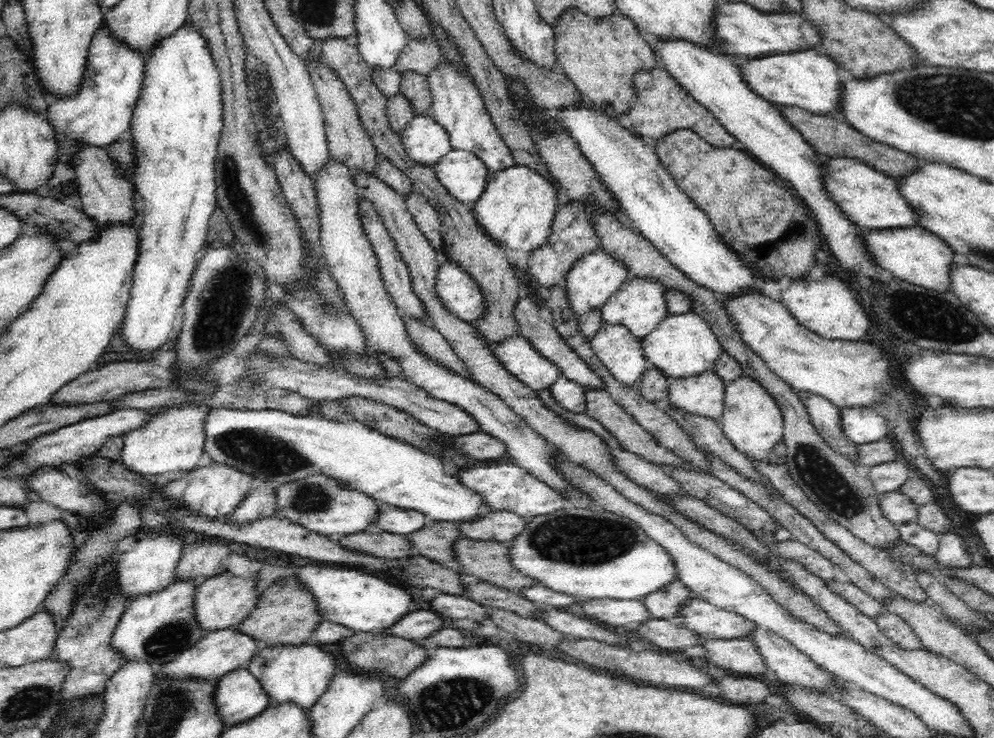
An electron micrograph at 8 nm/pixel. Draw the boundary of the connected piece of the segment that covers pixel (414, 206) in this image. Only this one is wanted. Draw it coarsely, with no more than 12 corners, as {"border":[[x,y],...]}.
{"border":[[416,190],[405,202],[422,235],[437,249],[444,251],[439,212]]}

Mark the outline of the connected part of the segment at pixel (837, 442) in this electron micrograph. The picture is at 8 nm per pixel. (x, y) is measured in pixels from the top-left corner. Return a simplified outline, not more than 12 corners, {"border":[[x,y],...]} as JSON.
{"border":[[800,392],[810,422],[836,451],[857,462],[857,446],[841,427],[841,409]]}

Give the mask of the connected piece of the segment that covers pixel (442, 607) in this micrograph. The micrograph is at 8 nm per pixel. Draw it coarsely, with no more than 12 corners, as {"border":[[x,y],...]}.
{"border":[[441,593],[429,609],[450,619],[486,623],[488,606],[462,595]]}

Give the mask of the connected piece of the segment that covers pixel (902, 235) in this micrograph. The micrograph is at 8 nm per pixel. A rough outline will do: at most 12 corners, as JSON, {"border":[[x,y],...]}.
{"border":[[864,229],[870,257],[940,292],[962,260],[932,232]]}

